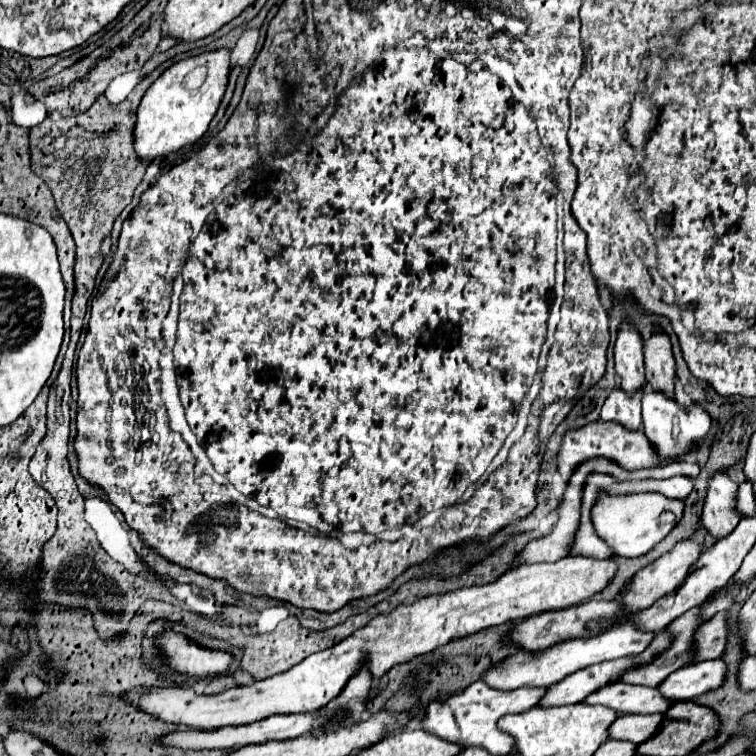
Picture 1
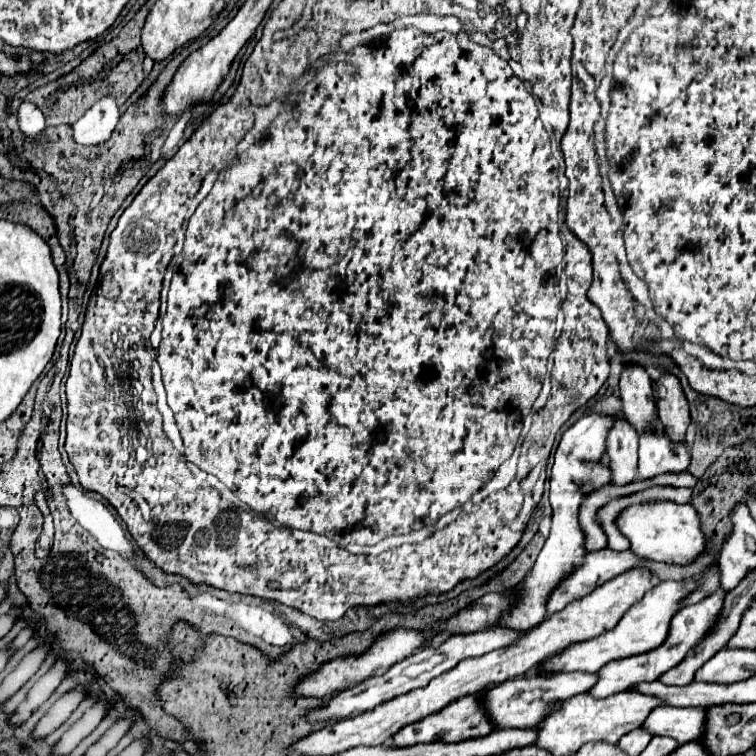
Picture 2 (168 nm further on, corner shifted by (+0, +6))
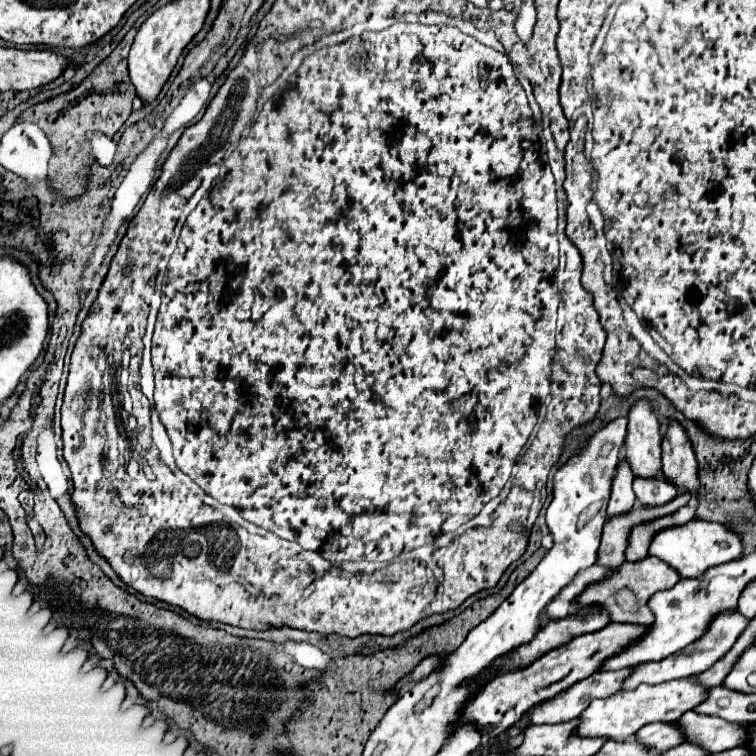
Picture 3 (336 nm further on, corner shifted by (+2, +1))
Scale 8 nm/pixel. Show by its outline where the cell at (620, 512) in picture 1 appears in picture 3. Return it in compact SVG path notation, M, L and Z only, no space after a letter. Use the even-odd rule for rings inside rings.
M694 519L682 527L672 527L660 531L650 545L650 555L672 565L682 577L700 577L706 569L736 561L742 557L742 541L738 533L730 531L720 523L708 523L702 519Z

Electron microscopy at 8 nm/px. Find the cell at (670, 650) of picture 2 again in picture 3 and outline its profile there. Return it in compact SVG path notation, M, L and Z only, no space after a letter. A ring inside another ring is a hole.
M728 611L728 613L718 615L712 621L712 625L706 631L706 635L700 637L696 643L688 645L684 651L678 651L676 655L670 655L668 659L662 659L658 663L644 663L644 665L634 667L634 673L624 681L624 689L636 689L640 683L658 685L658 683L664 683L664 681L672 681L672 679L704 673L708 667L712 667L718 659L722 659L732 649L732 643L736 643L736 639L744 631L744 627L748 627L748 619L744 619L744 615L740 615L738 611Z

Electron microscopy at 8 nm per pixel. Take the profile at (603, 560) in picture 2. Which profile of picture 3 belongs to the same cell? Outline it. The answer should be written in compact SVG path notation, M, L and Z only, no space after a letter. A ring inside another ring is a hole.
M646 557L644 561L636 563L622 563L616 571L616 575L608 575L608 579L590 585L582 595L580 603L586 605L598 605L602 607L612 623L640 623L640 625L652 625L652 611L648 611L648 599L664 589L672 589L682 577L674 567L664 563L658 557Z

